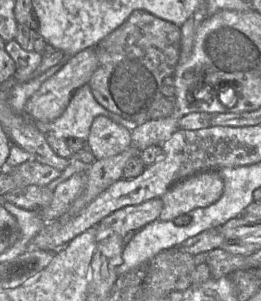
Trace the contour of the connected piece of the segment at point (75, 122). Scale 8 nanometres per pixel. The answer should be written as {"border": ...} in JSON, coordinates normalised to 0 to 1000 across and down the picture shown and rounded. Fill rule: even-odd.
{"border":[[[337,279],[310,286],[287,302],[261,352],[222,392],[192,409],[130,405],[130,412],[172,449],[199,442],[249,465],[261,458],[314,462],[330,488],[352,405],[379,382],[418,389],[498,439],[533,419],[529,409],[475,395],[383,349]]]}

